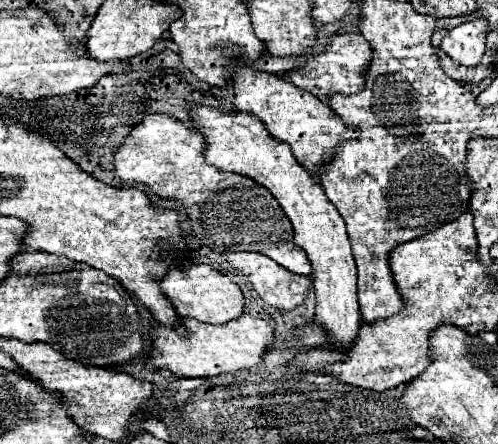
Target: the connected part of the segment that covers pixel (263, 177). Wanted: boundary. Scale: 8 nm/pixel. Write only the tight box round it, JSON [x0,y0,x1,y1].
[191,105,361,375]

